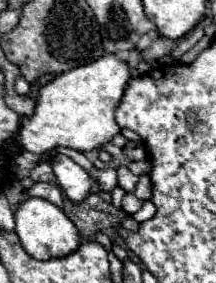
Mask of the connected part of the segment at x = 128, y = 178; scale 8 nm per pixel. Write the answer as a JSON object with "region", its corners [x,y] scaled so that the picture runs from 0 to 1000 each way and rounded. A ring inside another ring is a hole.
{"region":[[[556,587],[537,608],[546,608],[546,657],[574,664],[583,678],[611,678],[639,643],[639,622],[620,622],[583,587]]]}

